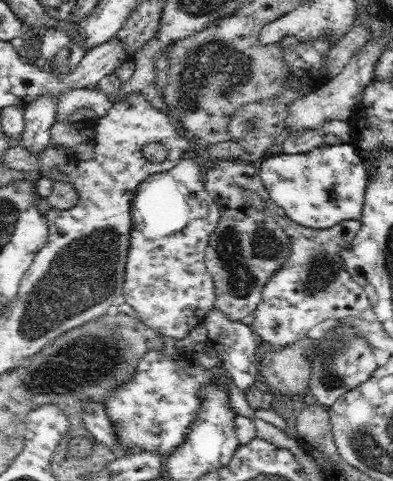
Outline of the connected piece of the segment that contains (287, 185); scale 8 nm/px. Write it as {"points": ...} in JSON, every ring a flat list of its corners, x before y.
{"points":[[352,144,322,145,299,154,280,152,262,157,256,165,269,198,299,225,327,229,347,219,361,219,370,176]]}

